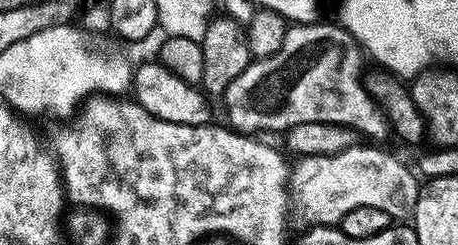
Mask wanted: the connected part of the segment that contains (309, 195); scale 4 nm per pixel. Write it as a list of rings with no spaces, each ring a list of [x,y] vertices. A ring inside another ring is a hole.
[[[367,144],[371,146],[363,146],[363,145],[355,145],[353,148],[349,148],[345,152],[337,152],[331,158],[329,156],[309,156],[308,158],[299,158],[298,161],[290,167],[289,170],[289,202],[293,207],[293,210],[300,214],[301,217],[307,221],[306,225],[308,227],[312,226],[335,226],[340,220],[341,216],[345,216],[345,212],[350,212],[353,208],[361,208],[364,206],[365,208],[381,208],[381,212],[385,212],[391,219],[393,220],[403,220],[403,218],[412,213],[415,209],[415,205],[417,204],[417,200],[419,199],[419,192],[421,189],[420,179],[417,177],[416,171],[414,169],[411,170],[406,166],[403,162],[398,162],[397,159],[394,158],[391,154],[386,154],[383,150],[378,150],[378,145],[375,144]]]

